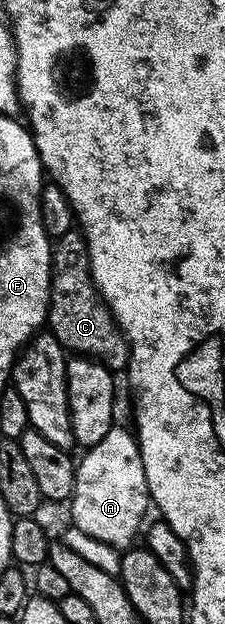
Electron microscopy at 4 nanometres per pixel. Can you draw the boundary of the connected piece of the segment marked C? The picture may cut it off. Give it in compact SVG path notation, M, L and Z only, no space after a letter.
M80 229L68 230L63 232L63 236L56 238L51 276L53 279L49 289L48 333L54 334L70 355L96 358L108 370L124 371L129 364L129 342L113 319L109 306L93 285L89 250L85 246L85 235Z

